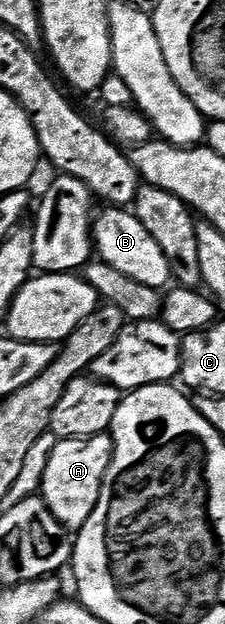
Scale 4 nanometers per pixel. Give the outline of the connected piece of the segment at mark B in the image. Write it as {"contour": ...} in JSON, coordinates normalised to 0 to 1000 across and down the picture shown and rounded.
{"contour":[[[476,333],[462,343],[418,351],[413,356],[413,401],[436,418],[520,429],[520,436],[556,436],[591,449],[627,455],[662,455],[662,462],[720,466],[764,457],[760,431],[733,404],[662,370],[609,353],[596,340],[564,333]]]}

